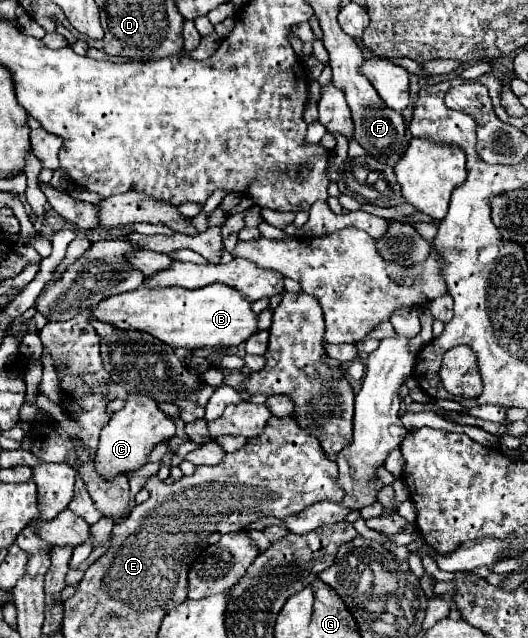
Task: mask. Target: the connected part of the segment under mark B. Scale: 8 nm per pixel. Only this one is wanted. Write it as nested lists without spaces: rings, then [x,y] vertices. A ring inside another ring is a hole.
[[[140,286],[136,290],[116,294],[104,298],[90,312],[92,318],[100,322],[108,322],[116,330],[142,330],[152,334],[174,348],[232,348],[246,342],[258,324],[258,316],[250,310],[250,302],[242,298],[236,290],[228,286],[206,286],[202,290],[186,290],[186,288],[146,288]]]

